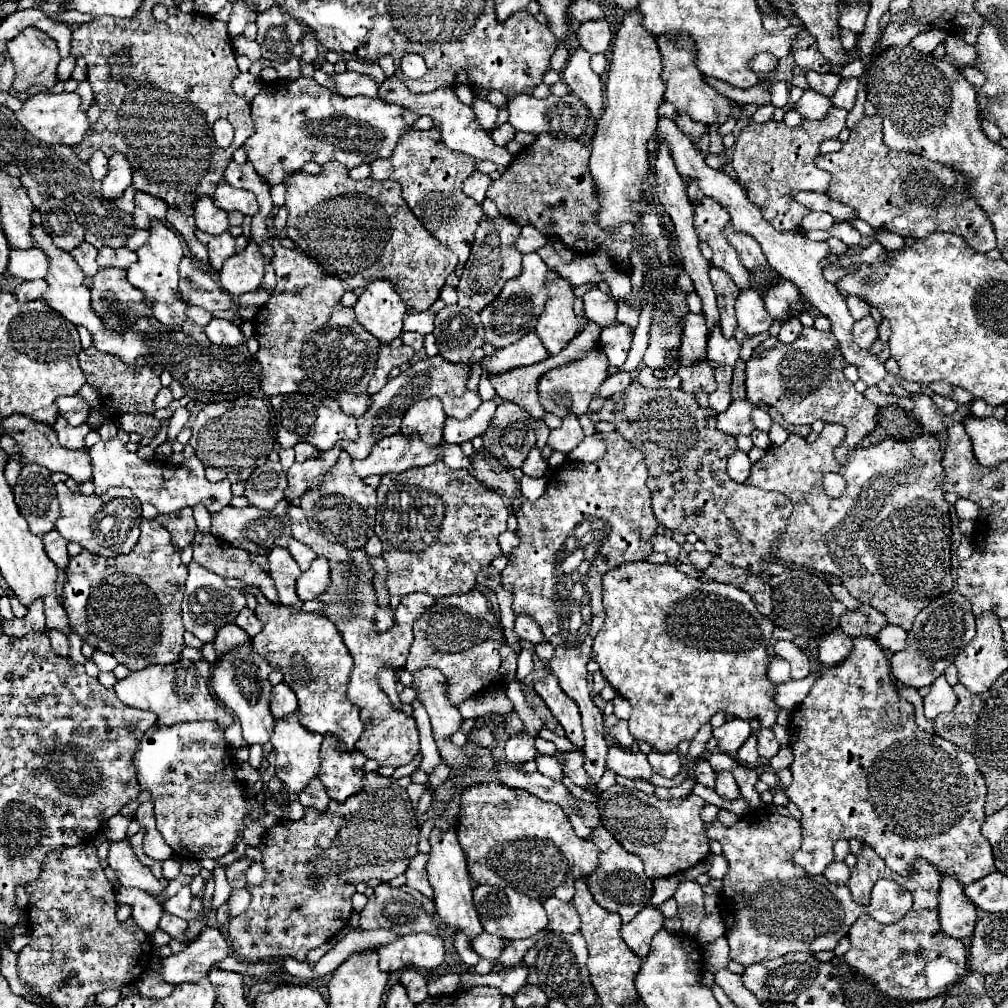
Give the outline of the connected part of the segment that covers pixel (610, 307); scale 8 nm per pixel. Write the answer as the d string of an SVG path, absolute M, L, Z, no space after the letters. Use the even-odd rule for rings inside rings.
M592 287L584 293L584 315L600 325L610 327L610 323L616 323L616 303L612 297L602 293L598 287Z

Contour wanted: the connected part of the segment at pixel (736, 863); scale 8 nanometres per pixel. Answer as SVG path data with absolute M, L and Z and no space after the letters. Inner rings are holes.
M762 809L742 815L740 821L732 827L724 827L716 821L714 825L706 825L706 829L708 837L716 839L722 845L724 857L730 863L730 871L722 879L724 891L720 897L720 911L726 925L726 937L730 943L732 961L752 965L786 953L834 951L834 947L848 935L852 923L862 913L866 913L866 907L852 899L850 889L846 885L828 883L824 875L808 875L802 867L796 867L792 863L792 855L800 847L800 823L794 821L792 817L782 817Z

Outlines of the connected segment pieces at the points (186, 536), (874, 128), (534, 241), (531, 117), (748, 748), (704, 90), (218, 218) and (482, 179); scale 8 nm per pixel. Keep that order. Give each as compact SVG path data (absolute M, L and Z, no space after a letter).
M184 507L180 511L174 511L172 515L156 515L156 521L170 531L172 545L176 549L184 549L194 541L196 535L196 521L194 521L191 507Z
M880 115L864 117L860 121L860 125L856 127L856 131L850 131L850 139L842 145L842 149L838 153L818 155L816 165L832 175L832 181L830 181L830 187L826 193L832 199L838 199L844 205L852 207L856 211L856 215L862 215L862 221L872 225L876 231L898 233L904 239L908 239L908 237L924 239L932 233L946 231L946 233L960 235L966 241L966 245L970 245L978 253L988 253L996 247L994 227L992 227L986 211L982 211L982 207L970 197L966 177L950 165L930 161L930 159L916 155L912 151L894 151L894 149L886 147L884 139L882 139Z
M524 225L522 227L522 233L518 237L518 243L516 247L522 251L522 253L534 253L538 251L540 247L544 247L548 243L548 237L544 233L540 233L536 227L532 225Z
M568 93L566 97L550 95L548 99L536 99L532 95L516 95L516 99L508 101L508 113L510 123L516 131L526 131L532 135L550 133L556 139L580 139L586 133L590 121L590 109L572 93Z
M752 735L752 737L738 749L738 759L740 759L740 763L744 763L744 765L752 765L752 763L756 763L756 761L760 759L760 755L758 755L758 751L756 751L756 735Z
M658 39L658 47L662 53L662 81L666 85L664 91L664 101L672 103L678 113L690 115L696 123L704 123L706 127L710 125L722 125L728 121L732 115L732 101L724 95L720 95L714 87L710 87L696 67L696 45L688 39Z
M200 197L194 203L194 217L196 217L196 227L200 231L212 233L212 235L220 235L228 231L228 213L216 207L212 197Z
M474 173L474 175L470 175L470 177L464 181L462 191L464 191L468 197L472 197L476 203L482 203L484 197L486 197L488 183L490 183L490 177L488 177L488 175Z

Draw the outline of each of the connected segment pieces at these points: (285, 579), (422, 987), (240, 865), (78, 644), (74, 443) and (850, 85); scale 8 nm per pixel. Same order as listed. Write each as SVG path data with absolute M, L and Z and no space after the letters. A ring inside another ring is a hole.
M274 547L268 553L268 563L270 563L270 577L274 579L278 597L282 605L292 605L294 609L300 609L300 599L296 601L296 591L294 591L294 581L300 577L300 567L288 553L288 549Z
M406 969L400 977L400 983L408 989L408 995L414 1003L422 1003L428 997L426 979L416 969Z
M244 855L244 857L236 859L234 863L226 865L226 879L234 891L246 887L246 869L250 867L250 863L252 863L252 859Z
M70 631L68 641L70 641L70 657L72 657L76 663L84 663L84 661L86 661L86 657L82 655L82 645L84 645L84 641L82 641L74 631Z
M58 417L56 425L54 425L54 431L56 431L58 441L60 441L62 447L80 449L80 447L84 447L84 437L90 431L90 427L86 423L78 425L78 427L72 427L64 417Z
M848 77L848 79L842 79L836 93L832 95L832 103L834 107L842 107L846 111L850 111L854 107L854 101L856 101L856 95L858 95L858 85L860 85L860 79L856 77Z

